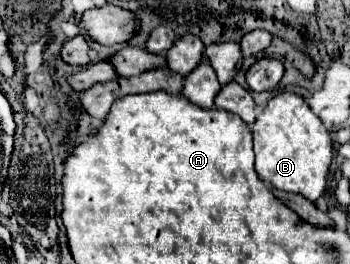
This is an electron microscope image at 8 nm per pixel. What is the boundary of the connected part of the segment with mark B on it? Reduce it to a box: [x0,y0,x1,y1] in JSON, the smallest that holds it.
[253,92,333,202]

